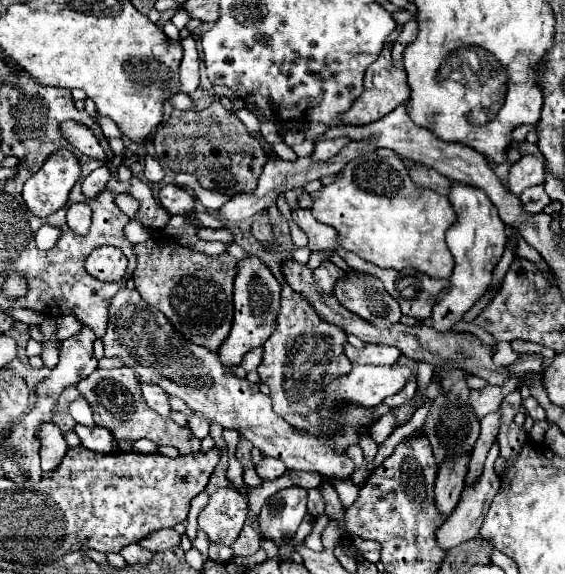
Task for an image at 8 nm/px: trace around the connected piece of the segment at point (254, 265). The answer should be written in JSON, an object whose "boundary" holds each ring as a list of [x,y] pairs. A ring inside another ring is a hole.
{"boundary":[[[253,255],[239,261],[239,273],[235,279],[235,315],[229,339],[223,341],[217,355],[221,363],[227,367],[227,373],[231,373],[231,367],[241,365],[243,355],[251,351],[253,347],[259,347],[267,341],[267,337],[275,331],[275,317],[279,311],[279,293],[281,285],[271,275],[271,271]]]}

